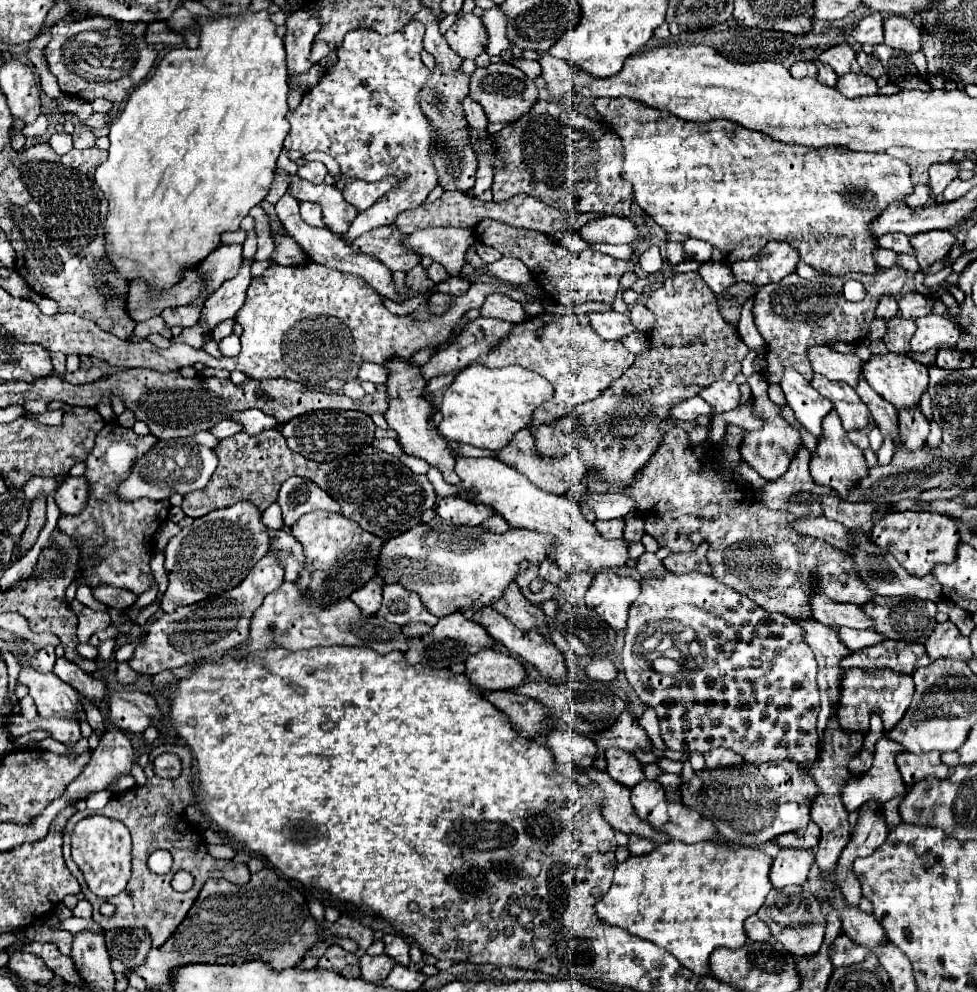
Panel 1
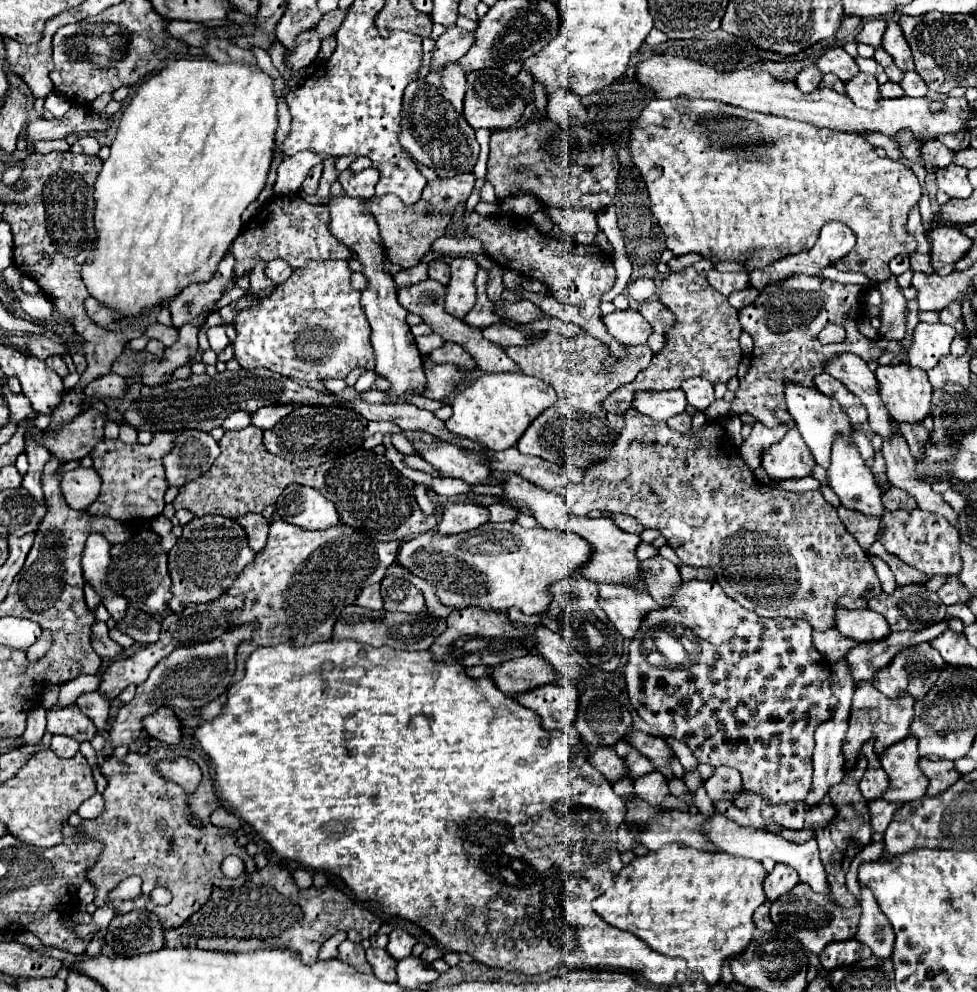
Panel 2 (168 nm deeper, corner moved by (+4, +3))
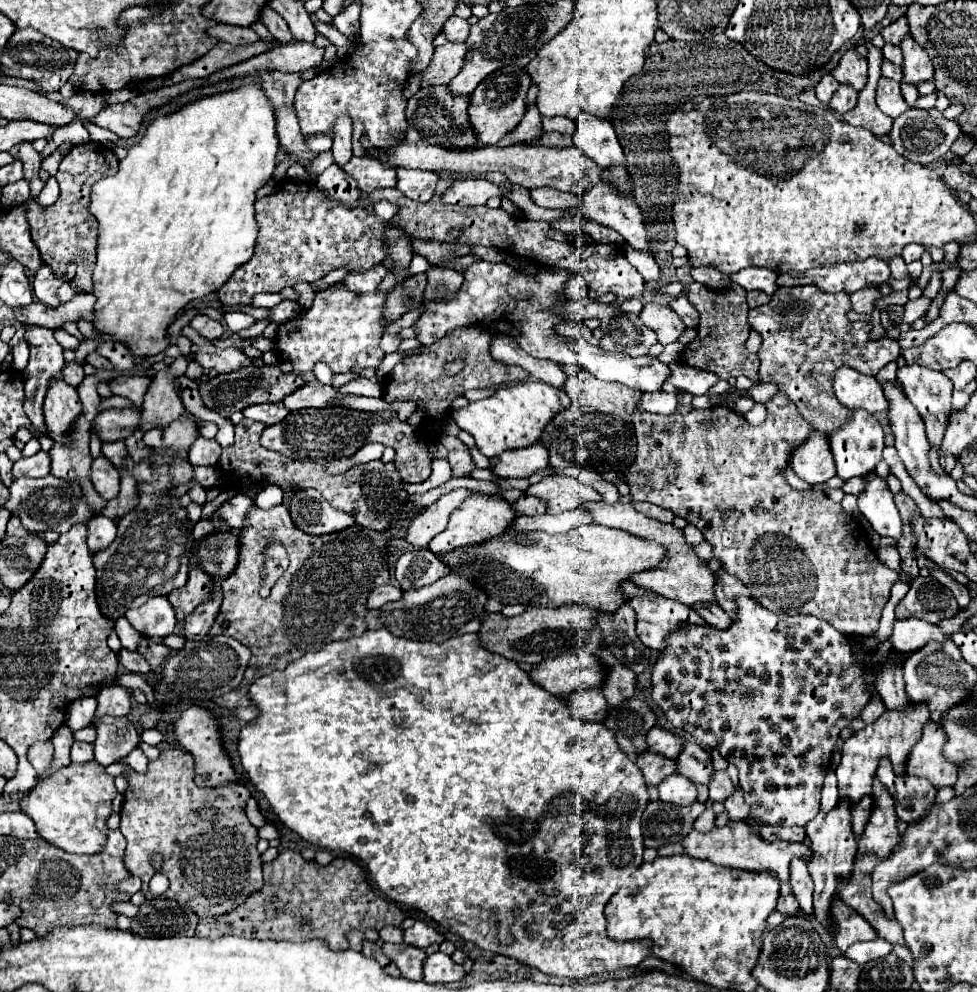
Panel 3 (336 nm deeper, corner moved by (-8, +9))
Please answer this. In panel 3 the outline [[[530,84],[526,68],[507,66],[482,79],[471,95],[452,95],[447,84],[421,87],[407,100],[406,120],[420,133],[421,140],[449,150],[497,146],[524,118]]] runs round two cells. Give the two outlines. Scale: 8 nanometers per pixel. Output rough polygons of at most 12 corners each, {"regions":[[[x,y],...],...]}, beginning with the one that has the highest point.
{"regions":[[[501,67],[471,93],[479,146],[497,146],[526,114],[526,68]],[[421,87],[406,120],[421,140],[449,150],[479,148],[471,95]]]}

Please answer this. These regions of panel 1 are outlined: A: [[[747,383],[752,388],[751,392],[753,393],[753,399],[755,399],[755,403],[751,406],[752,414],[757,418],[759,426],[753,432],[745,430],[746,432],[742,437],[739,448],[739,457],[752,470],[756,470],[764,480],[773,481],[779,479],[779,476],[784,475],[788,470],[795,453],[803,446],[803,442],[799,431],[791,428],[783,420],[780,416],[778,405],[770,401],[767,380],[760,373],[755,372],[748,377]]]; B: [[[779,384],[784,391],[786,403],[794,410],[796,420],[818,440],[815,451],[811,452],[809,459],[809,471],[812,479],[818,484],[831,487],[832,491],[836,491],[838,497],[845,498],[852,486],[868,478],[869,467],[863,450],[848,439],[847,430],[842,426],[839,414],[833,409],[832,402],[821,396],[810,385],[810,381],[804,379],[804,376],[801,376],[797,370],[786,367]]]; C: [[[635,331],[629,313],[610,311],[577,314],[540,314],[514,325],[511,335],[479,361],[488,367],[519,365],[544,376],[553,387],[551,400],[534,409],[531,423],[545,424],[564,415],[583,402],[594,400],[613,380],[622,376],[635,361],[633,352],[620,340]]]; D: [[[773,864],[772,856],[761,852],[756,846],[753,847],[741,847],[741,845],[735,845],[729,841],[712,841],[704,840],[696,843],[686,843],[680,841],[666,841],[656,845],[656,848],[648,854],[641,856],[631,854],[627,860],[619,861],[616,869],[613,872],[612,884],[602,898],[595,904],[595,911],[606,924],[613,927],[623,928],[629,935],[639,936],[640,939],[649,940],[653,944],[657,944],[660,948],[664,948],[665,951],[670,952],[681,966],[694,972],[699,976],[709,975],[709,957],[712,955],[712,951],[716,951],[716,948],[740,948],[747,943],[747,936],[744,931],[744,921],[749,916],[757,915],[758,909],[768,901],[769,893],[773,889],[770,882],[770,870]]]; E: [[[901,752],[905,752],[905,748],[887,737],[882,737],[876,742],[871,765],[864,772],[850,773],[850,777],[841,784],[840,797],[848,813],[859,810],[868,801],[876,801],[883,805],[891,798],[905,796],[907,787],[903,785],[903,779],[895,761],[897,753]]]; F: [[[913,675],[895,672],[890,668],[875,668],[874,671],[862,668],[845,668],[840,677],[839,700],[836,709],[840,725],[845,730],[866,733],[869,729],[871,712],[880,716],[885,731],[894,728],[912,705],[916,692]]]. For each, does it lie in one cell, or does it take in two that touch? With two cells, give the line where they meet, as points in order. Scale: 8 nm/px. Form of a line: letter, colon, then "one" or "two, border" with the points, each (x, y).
A: one
B: two, border (833, 409), (820, 422), (818, 440)
C: two, border (588, 315), (589, 325), (602, 339), (619, 341)
D: one
E: one
F: one

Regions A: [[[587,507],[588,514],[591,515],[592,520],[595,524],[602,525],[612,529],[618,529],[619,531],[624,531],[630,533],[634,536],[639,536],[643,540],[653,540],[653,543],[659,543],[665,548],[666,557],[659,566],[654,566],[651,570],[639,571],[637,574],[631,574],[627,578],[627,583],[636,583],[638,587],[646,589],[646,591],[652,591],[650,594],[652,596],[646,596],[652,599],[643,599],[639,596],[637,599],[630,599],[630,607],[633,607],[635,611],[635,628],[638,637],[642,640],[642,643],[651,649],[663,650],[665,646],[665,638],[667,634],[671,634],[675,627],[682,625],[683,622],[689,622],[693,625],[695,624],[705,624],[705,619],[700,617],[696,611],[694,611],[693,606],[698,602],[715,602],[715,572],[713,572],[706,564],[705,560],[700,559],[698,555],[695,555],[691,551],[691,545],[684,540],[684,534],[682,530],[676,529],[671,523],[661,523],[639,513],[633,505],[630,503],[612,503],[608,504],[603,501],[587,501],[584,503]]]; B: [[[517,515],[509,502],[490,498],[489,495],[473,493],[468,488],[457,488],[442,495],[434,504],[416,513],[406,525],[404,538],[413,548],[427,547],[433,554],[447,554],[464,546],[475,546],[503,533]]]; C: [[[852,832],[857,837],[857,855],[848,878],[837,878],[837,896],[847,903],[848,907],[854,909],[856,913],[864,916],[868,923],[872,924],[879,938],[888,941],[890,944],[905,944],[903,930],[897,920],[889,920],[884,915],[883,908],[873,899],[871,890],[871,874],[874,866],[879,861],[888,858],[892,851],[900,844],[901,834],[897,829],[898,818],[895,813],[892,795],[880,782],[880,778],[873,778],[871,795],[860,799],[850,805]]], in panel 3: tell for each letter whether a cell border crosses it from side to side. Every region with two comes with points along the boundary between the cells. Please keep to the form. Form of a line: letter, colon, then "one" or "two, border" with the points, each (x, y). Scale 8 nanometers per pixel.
A: two, border (652, 595), (669, 597), (692, 607)
B: two, border (473, 493), (449, 515), (445, 527), (427, 545)
C: two, border (871, 795), (872, 802), (868, 819), (858, 838)

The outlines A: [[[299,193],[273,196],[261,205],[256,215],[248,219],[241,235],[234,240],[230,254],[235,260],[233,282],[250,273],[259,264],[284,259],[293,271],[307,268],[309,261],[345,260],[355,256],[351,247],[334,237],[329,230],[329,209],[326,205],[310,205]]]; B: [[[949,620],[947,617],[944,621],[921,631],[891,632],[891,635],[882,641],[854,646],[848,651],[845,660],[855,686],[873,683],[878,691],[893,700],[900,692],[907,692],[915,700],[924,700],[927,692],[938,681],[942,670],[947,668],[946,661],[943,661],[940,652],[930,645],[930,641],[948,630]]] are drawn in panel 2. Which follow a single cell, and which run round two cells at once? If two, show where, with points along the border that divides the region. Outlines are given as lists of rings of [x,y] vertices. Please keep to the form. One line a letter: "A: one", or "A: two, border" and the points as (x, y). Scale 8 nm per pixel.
A: one
B: two, border (929, 642), (922, 641), (904, 648), (889, 664), (882, 667), (874, 675), (872, 682)

